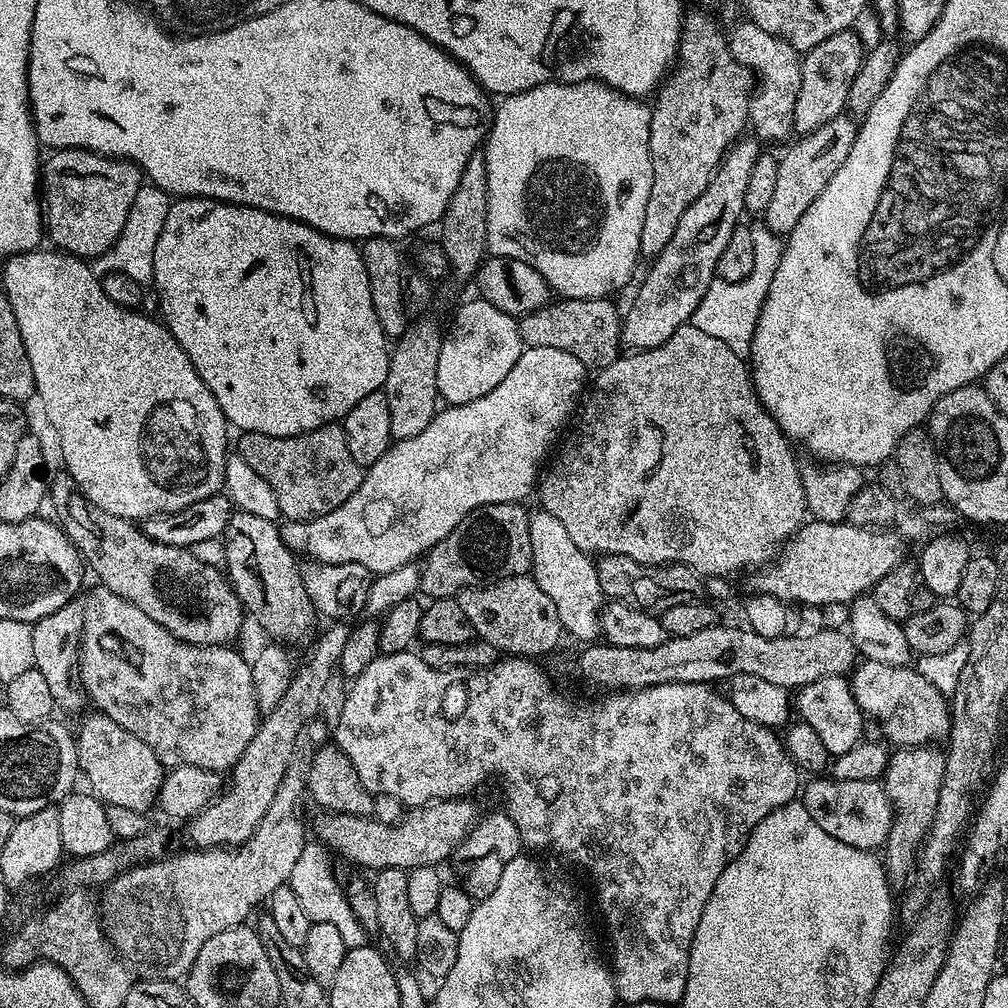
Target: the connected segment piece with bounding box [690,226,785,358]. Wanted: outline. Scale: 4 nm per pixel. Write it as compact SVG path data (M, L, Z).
M767 226L752 228L754 238L754 270L742 282L726 282L716 278L712 285L702 294L702 302L694 310L691 323L698 326L698 330L719 338L725 346L730 346L734 354L745 358L752 355L754 330L758 326L760 311L764 305L766 294L770 290L770 282L774 278L774 270L778 270L778 262L782 262L785 241Z

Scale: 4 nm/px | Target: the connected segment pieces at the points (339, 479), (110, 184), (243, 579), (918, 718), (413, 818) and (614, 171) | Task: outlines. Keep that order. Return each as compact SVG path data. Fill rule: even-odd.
M339 423L324 424L321 428L315 428L297 436L271 436L270 434L258 434L257 432L240 432L238 438L240 438L240 441L237 444L235 441L235 451L258 473L258 478L262 478L262 482L266 482L266 486L270 486L270 490L278 502L280 515L288 522L293 520L313 520L322 514L330 514L330 510L338 510L338 506L342 506L342 502L346 502L346 498L350 498L350 494L354 494L354 490L358 490L358 486L364 477L365 469L361 468L358 462L354 462L354 458L350 454L350 446L346 446L346 434Z
M62 148L51 153L52 156L43 161L42 164L42 211L46 217L46 236L53 240L55 247L59 251L68 253L69 256L79 256L81 258L95 258L109 252L115 244L115 240L122 234L122 228L126 224L127 215L134 204L137 188L142 184L142 173L140 167L133 164L127 158L113 158L111 156L101 156L99 152L87 152L84 148Z
M233 511L228 529L222 537L224 550L223 567L227 579L236 592L247 615L256 619L256 624L273 641L284 646L300 644L308 635L313 635L317 609L308 597L305 577L300 577L298 569L292 565L294 554L284 545L280 528L273 521L257 518L255 514ZM312 632L312 633L311 633Z
M861 659L850 672L850 683L860 711L864 713L867 719L878 721L883 732L883 739L889 745L901 748L917 748L919 744L932 746L937 742L947 741L948 733L952 729L952 713L949 701L946 699L945 693L940 692L928 682L915 667L890 666L882 662Z
M468 798L455 800L437 800L423 806L416 806L412 812L394 824L384 824L372 816L351 816L337 812L321 811L316 820L315 839L329 853L337 852L344 860L352 864L361 864L364 868L410 869L418 866L440 866L451 857L452 853L470 830L476 825L478 811Z
M583 80L577 84L557 84L549 82L546 84L539 84L525 92L518 94L510 94L503 97L499 101L500 104L495 105L494 111L490 116L490 131L486 137L485 153L486 162L486 182L488 183L488 205L486 206L486 238L488 243L486 245L487 251L493 257L503 258L505 260L521 260L530 266L534 266L534 270L538 270L538 274L542 274L542 278L546 278L548 285L552 287L553 293L559 294L561 297L569 300L598 300L601 298L611 297L612 291L615 288L624 288L628 284L628 279L632 276L632 271L636 268L636 260L641 259L640 255L640 239L642 238L642 222L646 218L646 204L650 202L650 190L652 189L652 155L650 154L650 118L652 117L652 109L643 99L628 96L624 92L620 92L616 88L611 88L608 84L601 84L598 80Z

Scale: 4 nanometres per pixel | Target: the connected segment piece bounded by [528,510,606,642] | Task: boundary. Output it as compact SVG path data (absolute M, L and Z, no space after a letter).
M543 510L533 511L528 518L530 542L532 543L532 579L550 594L550 602L558 609L561 629L576 640L592 642L600 636L600 610L605 603L604 591L600 588L593 557L578 550L566 526Z

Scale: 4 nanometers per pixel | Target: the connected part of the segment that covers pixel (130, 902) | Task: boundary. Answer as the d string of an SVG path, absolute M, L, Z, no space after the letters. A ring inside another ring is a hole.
M320 718L310 719L302 726L302 730L298 734L295 744L292 746L292 761L289 762L286 774L282 778L282 782L274 794L274 802L270 802L266 814L262 814L262 822L258 822L254 834L250 834L250 838L245 844L239 846L221 846L218 848L187 850L188 852L182 853L181 856L170 857L171 855L169 855L167 858L157 858L151 862L145 863L143 866L132 866L127 870L121 871L112 883L107 885L105 892L108 893L104 896L104 904L102 900L102 923L104 931L107 935L109 944L112 945L116 955L128 965L129 969L131 969L137 977L143 978L148 982L154 980L183 981L185 977L187 977L190 966L194 966L194 958L198 958L198 950L202 950L202 946L206 946L206 942L210 942L210 938L214 938L214 934L222 934L222 930L237 928L239 924L245 923L245 921L249 919L247 916L255 910L258 904L263 905L274 894L274 890L278 890L278 886L288 883L290 874L294 870L294 865L298 863L298 857L302 855L302 850L306 843L306 837L304 837L304 800L306 804L308 763L311 762L312 756L317 749L322 745L325 745L329 741L329 738L329 725L327 728L327 726L320 721Z

